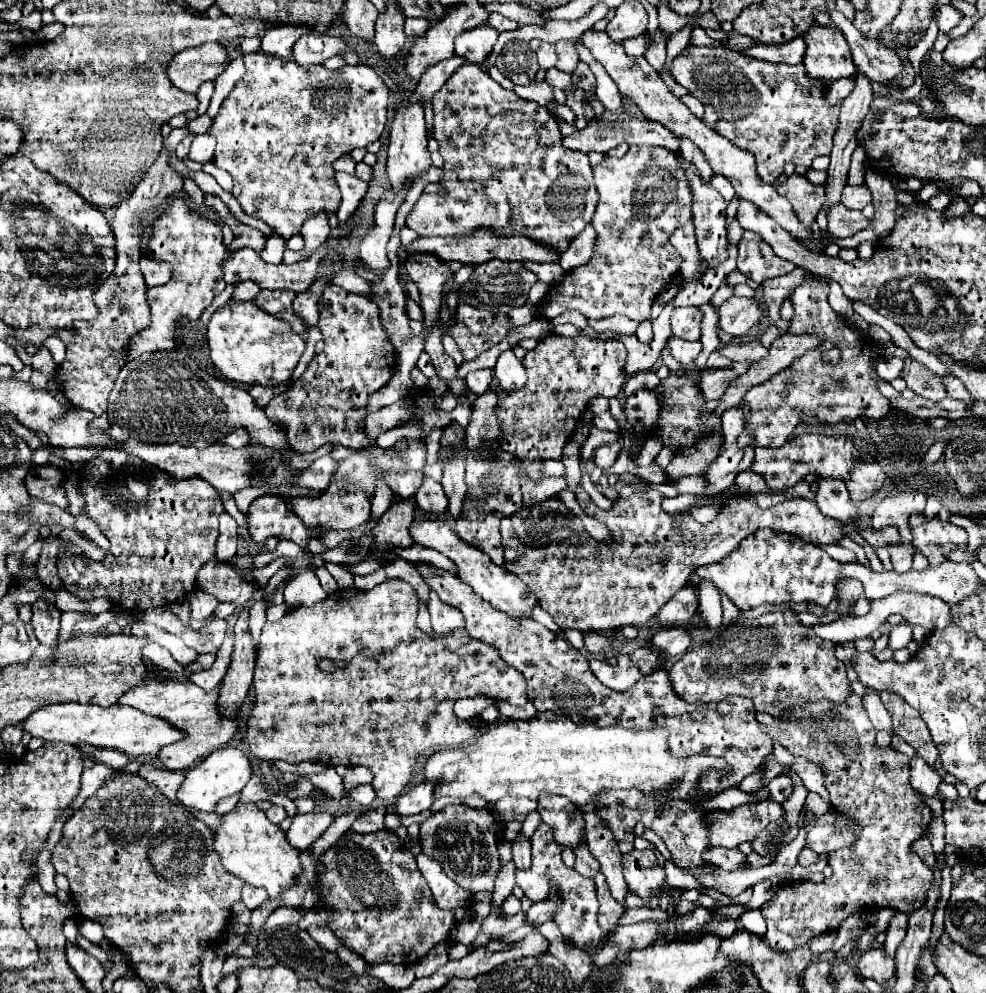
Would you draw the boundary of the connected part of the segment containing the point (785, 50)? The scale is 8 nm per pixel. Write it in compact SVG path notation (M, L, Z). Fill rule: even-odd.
M798 36L794 38L790 44L780 44L780 46L756 46L752 50L748 50L746 54L748 56L756 56L758 60L770 60L770 62L786 62L786 64L800 64L802 62L802 56L804 56L804 50L806 50L806 44L804 40Z

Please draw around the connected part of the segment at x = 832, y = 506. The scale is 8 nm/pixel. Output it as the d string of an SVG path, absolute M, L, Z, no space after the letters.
M824 478L818 484L816 502L818 502L818 508L822 514L836 518L838 522L856 522L858 520L856 504L850 500L848 490L846 490L844 482L840 482L840 480Z

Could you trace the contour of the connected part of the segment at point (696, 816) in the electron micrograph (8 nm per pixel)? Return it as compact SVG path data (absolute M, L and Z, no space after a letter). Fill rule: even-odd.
M610 790L610 792L602 792L598 794L596 800L596 810L600 814L600 818L604 822L610 824L616 842L620 846L620 850L626 854L632 850L634 846L634 826L638 822L642 822L648 830L654 830L664 844L668 846L668 850L672 852L674 864L680 870L690 870L690 872L702 872L706 866L706 862L702 860L702 852L710 846L706 840L706 824L704 824L704 814L706 810L696 808L692 804L692 800L668 800L666 804L658 802L656 798L650 798L638 790Z

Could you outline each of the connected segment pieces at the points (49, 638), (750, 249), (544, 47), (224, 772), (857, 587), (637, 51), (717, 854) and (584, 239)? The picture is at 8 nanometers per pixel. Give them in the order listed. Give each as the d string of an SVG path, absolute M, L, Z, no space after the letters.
M38 598L32 604L32 628L40 644L56 644L58 630L60 630L60 610L54 606L54 602L48 602L44 598Z
M744 232L742 234L742 240L738 242L738 270L752 278L754 282L764 282L766 278L774 278L774 276L782 276L782 274L788 274L792 272L796 266L792 262L786 262L782 258L778 258L772 250L770 250L770 244L764 242L762 238L758 238L754 232Z
M532 40L530 46L532 46L532 50L536 52L536 56L538 56L538 64L540 64L542 70L548 70L548 68L556 66L558 56L556 56L552 44L546 44L546 42L542 42L542 40Z
M228 746L228 748L212 752L204 762L200 762L198 766L188 770L186 780L178 790L178 800L182 800L186 806L192 806L192 808L198 808L204 812L212 812L220 798L240 792L250 778L252 778L252 766L250 766L246 752Z
M844 580L840 584L840 588L836 590L836 596L840 598L840 606L838 606L838 612L848 612L848 604L852 600L858 600L858 596L864 594L864 588L858 580Z
M638 36L638 38L628 38L626 42L622 42L624 46L624 52L630 54L630 56L642 56L648 48L648 38L646 36Z
M710 846L710 850L706 850L704 858L708 862L714 862L714 866L724 868L724 870L738 870L744 864L744 854L740 854L736 848L714 848Z
M586 226L582 234L578 234L578 238L574 238L574 242L570 244L570 248L566 250L566 254L560 256L560 266L570 272L586 262L590 262L596 254L594 246L596 246L596 240L598 240L598 234L594 230L594 226Z

